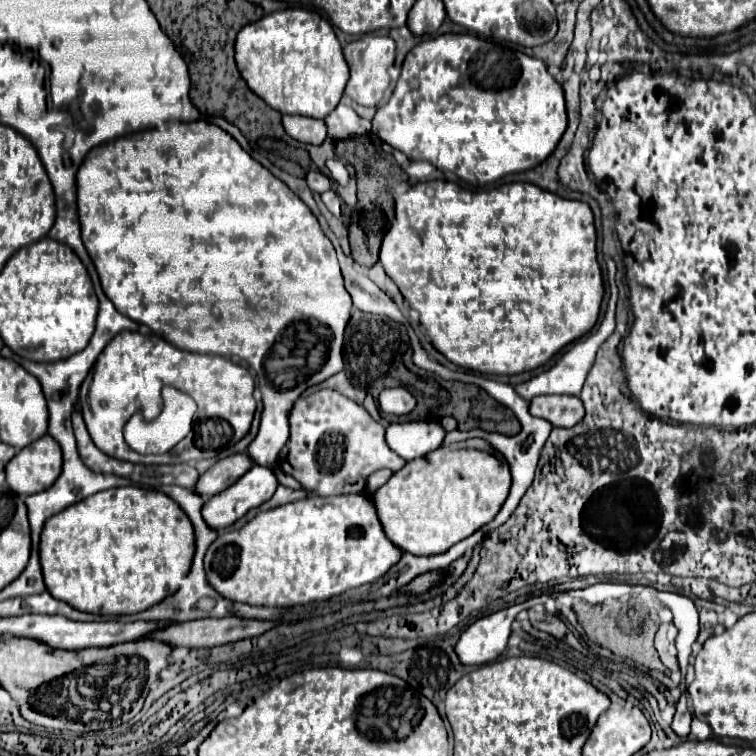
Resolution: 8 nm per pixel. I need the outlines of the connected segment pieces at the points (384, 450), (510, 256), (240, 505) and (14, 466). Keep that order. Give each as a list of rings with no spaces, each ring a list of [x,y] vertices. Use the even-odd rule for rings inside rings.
[[[319,390],[307,398],[299,398],[293,406],[293,412],[289,414],[289,424],[291,424],[291,434],[285,448],[279,454],[279,468],[285,474],[293,476],[309,496],[365,492],[367,478],[373,472],[381,468],[389,468],[397,472],[399,468],[405,466],[405,460],[387,448],[385,428],[379,422],[375,422],[361,404],[341,396],[335,390]]]
[[[431,180],[431,182],[419,182],[419,184],[411,186],[405,194],[397,196],[395,212],[397,212],[395,222],[389,228],[389,232],[385,234],[383,244],[381,244],[379,262],[383,258],[383,268],[385,268],[387,276],[399,286],[399,290],[403,292],[409,306],[419,312],[421,324],[425,326],[433,346],[449,362],[453,362],[465,370],[473,370],[473,372],[481,372],[481,374],[493,374],[493,376],[521,374],[521,372],[535,370],[535,368],[547,364],[561,348],[565,348],[573,340],[581,338],[583,334],[591,332],[593,326],[597,324],[605,286],[603,286],[601,268],[599,268],[597,250],[595,250],[595,242],[597,242],[595,218],[593,218],[593,212],[587,202],[567,200],[567,198],[547,192],[535,184],[527,184],[527,182],[511,182],[511,184],[491,188],[491,190],[473,192],[473,190],[461,188],[455,182]],[[429,188],[433,190],[433,194],[427,194]]]
[[[253,466],[231,488],[211,496],[203,504],[201,514],[213,528],[225,528],[247,514],[251,508],[267,502],[275,494],[277,486],[279,482],[271,468]]]
[[[45,434],[35,444],[19,450],[5,468],[7,484],[19,494],[37,494],[49,488],[61,474],[61,446]]]

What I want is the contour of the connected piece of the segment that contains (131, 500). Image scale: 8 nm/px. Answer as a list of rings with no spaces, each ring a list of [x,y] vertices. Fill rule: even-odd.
[[[139,486],[111,488],[111,490],[99,492],[95,496],[89,496],[87,500],[81,500],[79,504],[71,504],[71,508],[65,508],[63,512],[59,512],[59,516],[51,516],[51,520],[47,520],[47,528],[43,528],[43,536],[41,536],[43,578],[45,578],[45,584],[47,584],[47,590],[51,592],[51,596],[55,596],[57,600],[67,600],[67,604],[71,604],[73,608],[79,608],[83,612],[101,614],[101,616],[135,614],[135,612],[143,612],[143,610],[159,604],[161,600],[165,600],[167,596],[171,596],[173,592],[177,592],[181,588],[181,582],[185,580],[185,576],[191,570],[193,556],[195,556],[195,528],[193,528],[189,516],[167,494],[153,490],[153,488],[139,488]]]

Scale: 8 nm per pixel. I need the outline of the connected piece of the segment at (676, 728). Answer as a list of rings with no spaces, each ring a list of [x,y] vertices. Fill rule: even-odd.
[[[681,696],[681,700],[677,702],[677,712],[675,712],[675,718],[673,718],[671,728],[673,728],[673,732],[677,736],[687,736],[691,732],[691,714],[689,714],[685,696]]]

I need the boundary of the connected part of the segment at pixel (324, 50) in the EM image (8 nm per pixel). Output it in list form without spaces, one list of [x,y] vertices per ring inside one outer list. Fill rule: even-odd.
[[[307,8],[277,10],[241,28],[235,62],[247,86],[281,114],[325,118],[339,104],[349,80],[349,66],[333,26]]]

